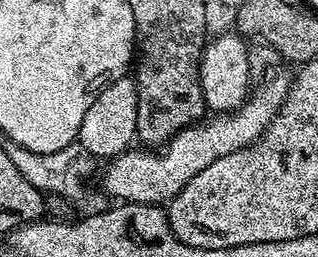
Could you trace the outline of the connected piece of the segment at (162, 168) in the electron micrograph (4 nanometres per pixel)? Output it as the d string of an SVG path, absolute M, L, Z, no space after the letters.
M275 75L264 83L258 83L245 99L245 104L234 112L213 114L190 124L188 128L178 128L177 133L156 151L122 152L120 156L108 161L104 191L110 197L118 196L116 199L126 204L164 205L177 196L179 190L183 190L183 186L187 186L187 182L199 174L199 170L207 170L215 158L235 154L235 150L243 150L247 145L255 143L277 116L278 108L283 106L290 83L288 75Z

